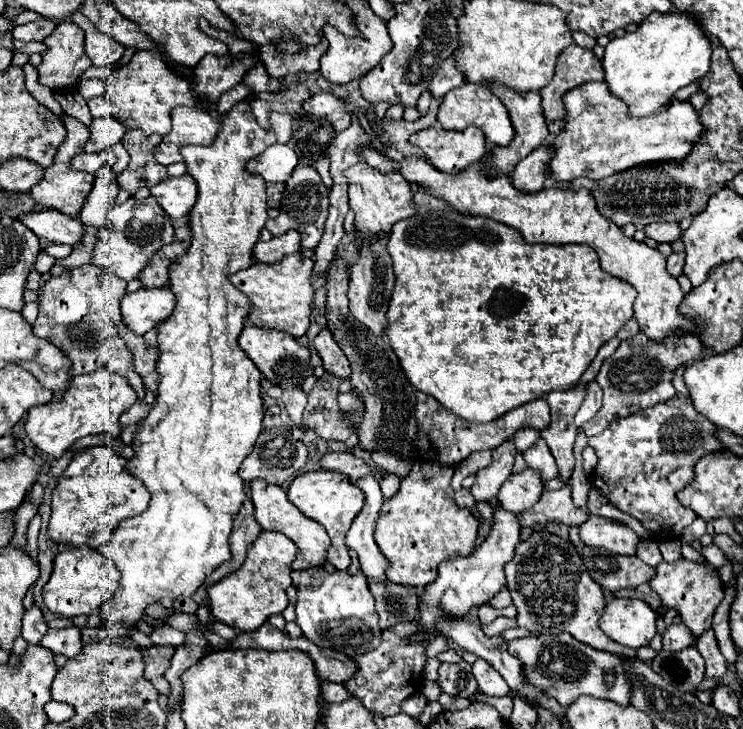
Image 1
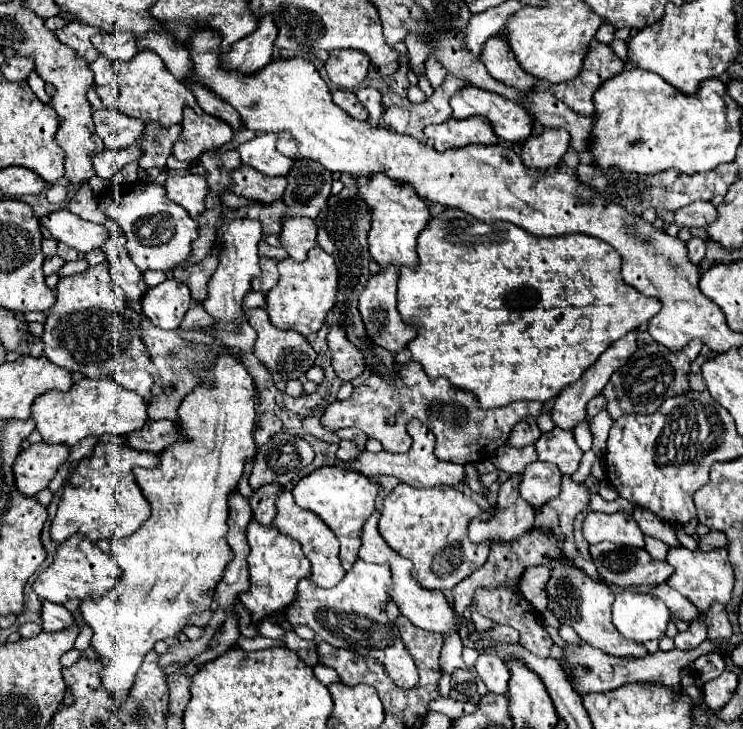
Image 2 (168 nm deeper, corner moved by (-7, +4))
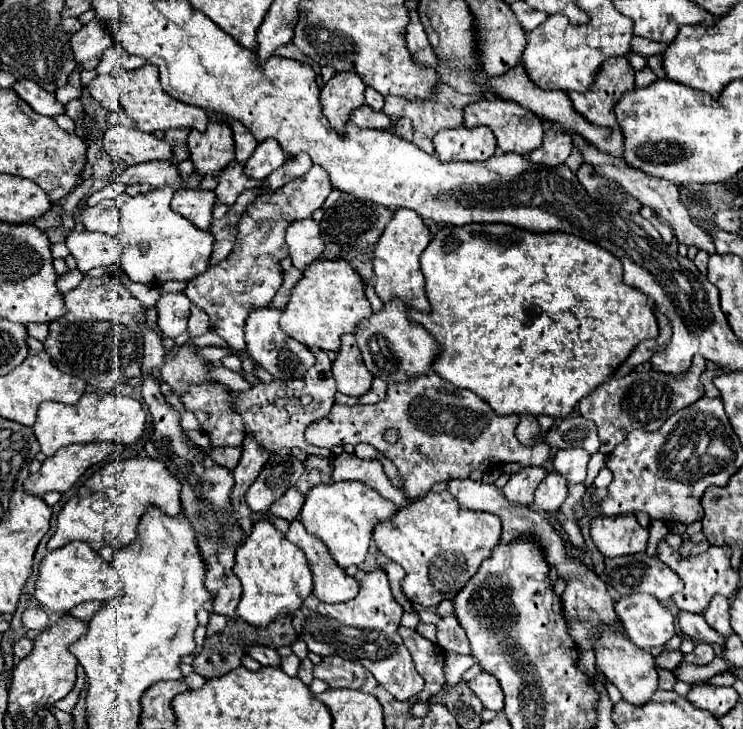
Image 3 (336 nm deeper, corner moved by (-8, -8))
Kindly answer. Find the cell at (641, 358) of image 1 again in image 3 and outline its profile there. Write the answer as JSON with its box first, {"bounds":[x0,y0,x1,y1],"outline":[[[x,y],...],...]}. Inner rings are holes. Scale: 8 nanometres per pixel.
{"bounds":[578,356,706,454],"outline":[[[696,356],[692,360],[692,368],[684,372],[684,376],[664,376],[662,372],[656,370],[630,372],[626,376],[606,380],[600,388],[582,398],[578,410],[584,418],[596,424],[602,442],[600,452],[610,454],[628,436],[628,432],[636,428],[656,432],[668,420],[668,416],[700,400],[704,396],[704,386],[700,382],[700,374],[704,370],[706,370],[706,360],[702,356]]]}

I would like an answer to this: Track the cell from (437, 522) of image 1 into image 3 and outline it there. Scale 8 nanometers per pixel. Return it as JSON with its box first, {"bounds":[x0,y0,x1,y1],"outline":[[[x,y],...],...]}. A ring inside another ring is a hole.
{"bounds":[374,492,500,608],"outline":[[[430,492],[424,500],[408,504],[406,508],[398,510],[392,520],[384,520],[384,524],[374,528],[374,542],[378,550],[386,558],[398,562],[406,572],[402,580],[402,592],[410,602],[416,602],[424,608],[434,608],[442,600],[454,598],[456,592],[460,592],[460,588],[464,588],[464,584],[476,574],[482,560],[490,556],[490,548],[494,548],[498,540],[500,540],[500,518],[488,512],[462,510],[458,500],[450,492],[442,494]]]}

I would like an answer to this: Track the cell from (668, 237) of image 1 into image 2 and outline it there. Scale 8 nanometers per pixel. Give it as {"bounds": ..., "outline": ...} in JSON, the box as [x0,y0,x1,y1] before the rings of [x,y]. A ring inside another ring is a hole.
{"bounds":[673,202,715,228],"outline":[[[695,202],[673,214],[673,222],[679,228],[705,228],[711,220],[715,220],[715,206],[711,202]]]}

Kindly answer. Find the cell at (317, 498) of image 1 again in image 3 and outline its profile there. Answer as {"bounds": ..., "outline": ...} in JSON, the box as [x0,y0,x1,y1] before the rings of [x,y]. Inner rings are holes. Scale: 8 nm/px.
{"bounds":[300,480,398,568],"outline":[[[346,480],[346,482],[314,486],[306,494],[306,502],[300,512],[300,522],[304,524],[308,534],[314,534],[326,544],[330,556],[336,560],[340,568],[348,568],[350,564],[360,566],[364,562],[374,526],[392,518],[396,510],[398,508],[394,502],[380,496],[368,484]]]}

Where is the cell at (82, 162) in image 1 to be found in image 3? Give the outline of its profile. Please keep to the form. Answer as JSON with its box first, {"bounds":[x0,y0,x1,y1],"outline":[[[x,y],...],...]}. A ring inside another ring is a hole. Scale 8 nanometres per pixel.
{"bounds":[118,160,184,190],"outline":[[[154,160],[152,164],[128,166],[126,172],[118,176],[118,180],[124,184],[150,184],[154,188],[158,186],[172,186],[174,190],[184,188],[184,180],[178,168],[164,160]]]}

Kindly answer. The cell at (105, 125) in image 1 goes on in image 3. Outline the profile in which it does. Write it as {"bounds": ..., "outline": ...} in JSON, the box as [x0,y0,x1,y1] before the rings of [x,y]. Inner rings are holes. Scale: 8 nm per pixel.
{"bounds":[104,126,172,164],"outline":[[[112,126],[104,136],[104,146],[114,162],[142,164],[152,160],[172,160],[172,146],[154,134],[138,128]]]}

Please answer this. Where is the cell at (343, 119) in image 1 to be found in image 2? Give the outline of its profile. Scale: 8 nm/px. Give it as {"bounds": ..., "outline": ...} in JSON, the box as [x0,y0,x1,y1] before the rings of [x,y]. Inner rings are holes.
{"bounds":[331,90,367,120],"outline":[[[333,90],[331,96],[333,96],[333,102],[339,108],[343,108],[347,114],[351,114],[353,118],[357,118],[357,120],[365,120],[367,118],[367,110],[359,104],[355,92],[349,92],[349,90]]]}

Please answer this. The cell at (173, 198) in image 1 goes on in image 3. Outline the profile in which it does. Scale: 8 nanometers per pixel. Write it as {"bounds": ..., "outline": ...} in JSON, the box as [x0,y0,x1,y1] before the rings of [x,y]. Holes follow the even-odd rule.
{"bounds":[172,188,216,230],"outline":[[[184,188],[174,192],[172,210],[190,220],[200,230],[208,230],[212,224],[212,208],[216,204],[216,194],[212,190],[190,190]]]}

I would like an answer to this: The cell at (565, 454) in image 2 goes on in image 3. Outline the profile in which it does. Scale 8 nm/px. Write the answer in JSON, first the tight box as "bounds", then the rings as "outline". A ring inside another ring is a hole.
{"bounds":[554,448,590,482],"outline":[[[568,448],[568,450],[556,452],[554,468],[568,482],[584,482],[588,460],[590,460],[590,454],[584,452],[582,448]]]}

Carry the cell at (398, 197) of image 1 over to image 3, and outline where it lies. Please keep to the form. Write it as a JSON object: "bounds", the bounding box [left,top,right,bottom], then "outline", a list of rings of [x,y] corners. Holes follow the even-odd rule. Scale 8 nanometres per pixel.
{"bounds":[374,210,430,312],"outline":[[[396,210],[394,218],[386,226],[382,238],[376,244],[376,258],[374,258],[374,272],[376,272],[376,294],[378,298],[388,304],[390,300],[398,298],[406,304],[406,308],[414,308],[420,312],[430,312],[430,304],[424,290],[424,276],[420,272],[420,254],[430,244],[430,230],[422,222],[420,216],[412,210]]]}

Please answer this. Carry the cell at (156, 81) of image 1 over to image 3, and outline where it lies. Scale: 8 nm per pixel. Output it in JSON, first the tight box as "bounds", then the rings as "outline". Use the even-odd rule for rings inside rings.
{"bounds":[112,64,210,132],"outline":[[[146,64],[144,68],[138,70],[124,70],[124,68],[116,68],[112,72],[114,76],[114,84],[120,90],[120,104],[126,114],[136,120],[136,126],[144,132],[156,132],[156,130],[168,130],[168,128],[196,128],[200,132],[206,130],[210,118],[208,118],[208,110],[206,108],[198,108],[198,106],[188,106],[176,98],[172,98],[170,94],[166,94],[160,86],[158,80],[158,72],[156,66]]]}

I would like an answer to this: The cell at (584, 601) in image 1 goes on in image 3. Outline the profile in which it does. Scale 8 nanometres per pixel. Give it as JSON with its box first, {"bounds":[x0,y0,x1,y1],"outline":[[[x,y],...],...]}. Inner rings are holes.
{"bounds":[594,628,658,704],"outline":[[[604,628],[604,636],[600,636],[596,646],[600,646],[600,648],[594,648],[596,666],[620,690],[622,698],[630,704],[646,704],[658,688],[658,672],[654,666],[654,656],[646,650],[636,648],[628,640],[628,636],[618,634],[618,632],[608,632],[608,628]]]}

